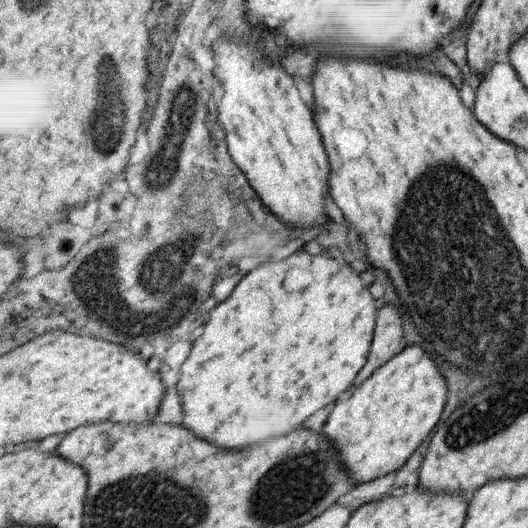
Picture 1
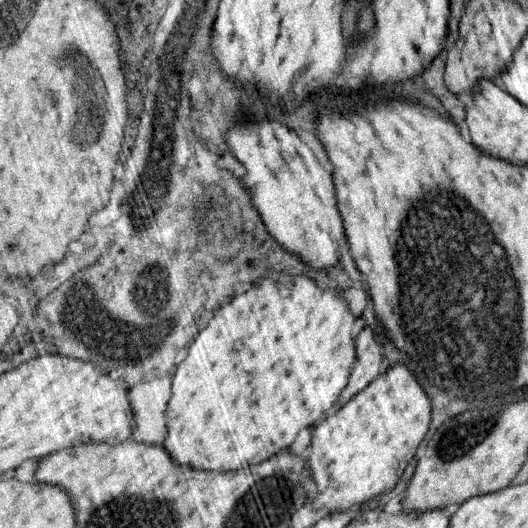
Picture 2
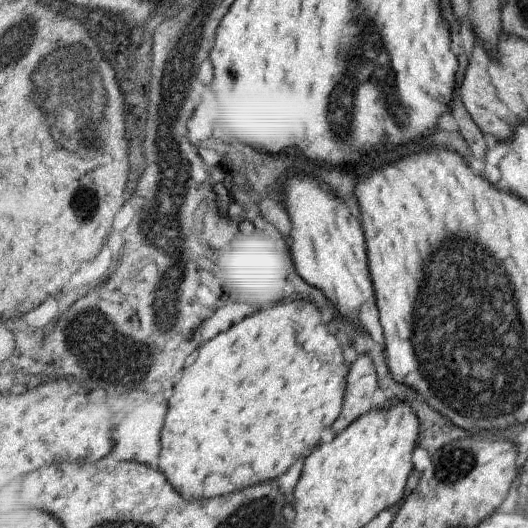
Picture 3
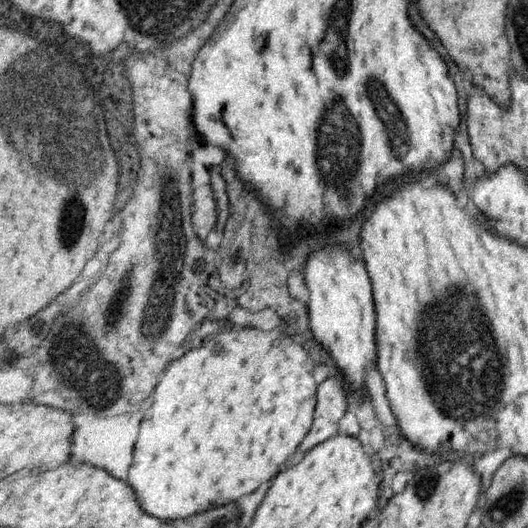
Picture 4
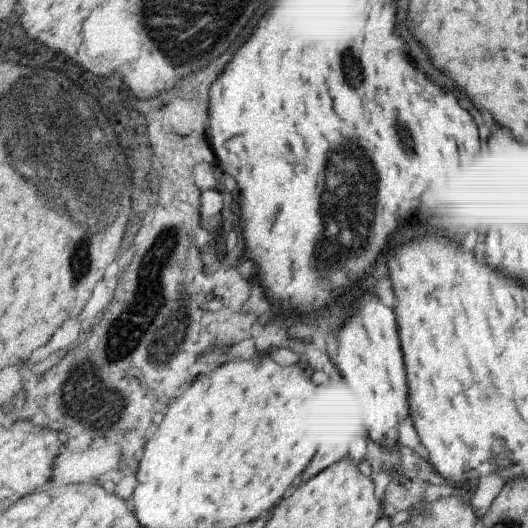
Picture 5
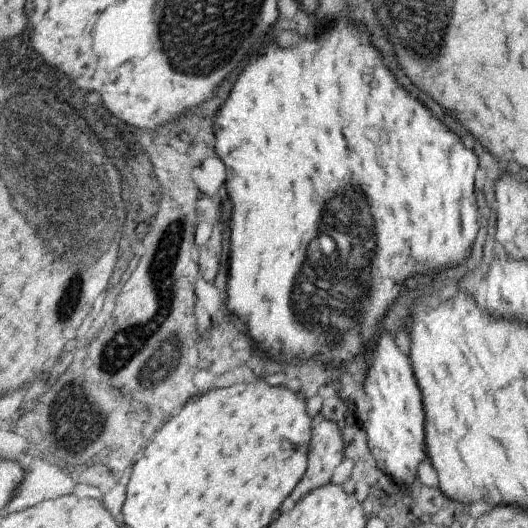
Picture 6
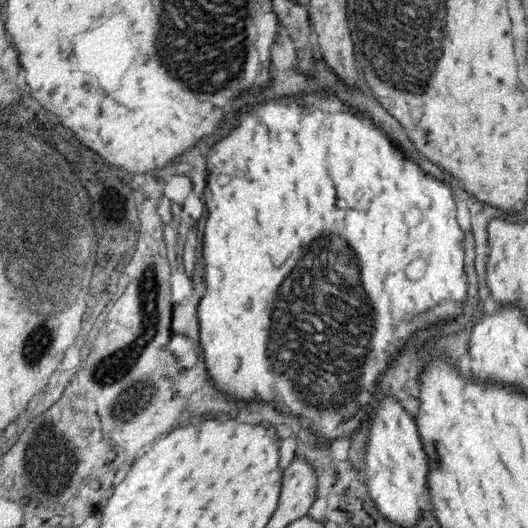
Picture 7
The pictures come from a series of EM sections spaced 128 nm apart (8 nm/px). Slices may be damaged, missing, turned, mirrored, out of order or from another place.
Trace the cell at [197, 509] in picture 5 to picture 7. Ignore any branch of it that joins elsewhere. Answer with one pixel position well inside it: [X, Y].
[198, 502]

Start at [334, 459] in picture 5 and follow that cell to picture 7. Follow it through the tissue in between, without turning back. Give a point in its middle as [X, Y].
[301, 482]

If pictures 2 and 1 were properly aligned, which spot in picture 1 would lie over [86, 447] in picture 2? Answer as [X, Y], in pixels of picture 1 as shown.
[87, 437]

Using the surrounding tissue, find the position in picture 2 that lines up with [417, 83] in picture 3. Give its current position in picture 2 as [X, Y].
[409, 76]

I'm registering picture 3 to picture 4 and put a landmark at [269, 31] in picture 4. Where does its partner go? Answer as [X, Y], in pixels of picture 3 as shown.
[281, 35]

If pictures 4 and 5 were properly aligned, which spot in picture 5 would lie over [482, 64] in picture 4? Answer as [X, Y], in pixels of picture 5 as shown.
[494, 65]

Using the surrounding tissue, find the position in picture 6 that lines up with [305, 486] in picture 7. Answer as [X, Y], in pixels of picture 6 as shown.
[320, 471]

